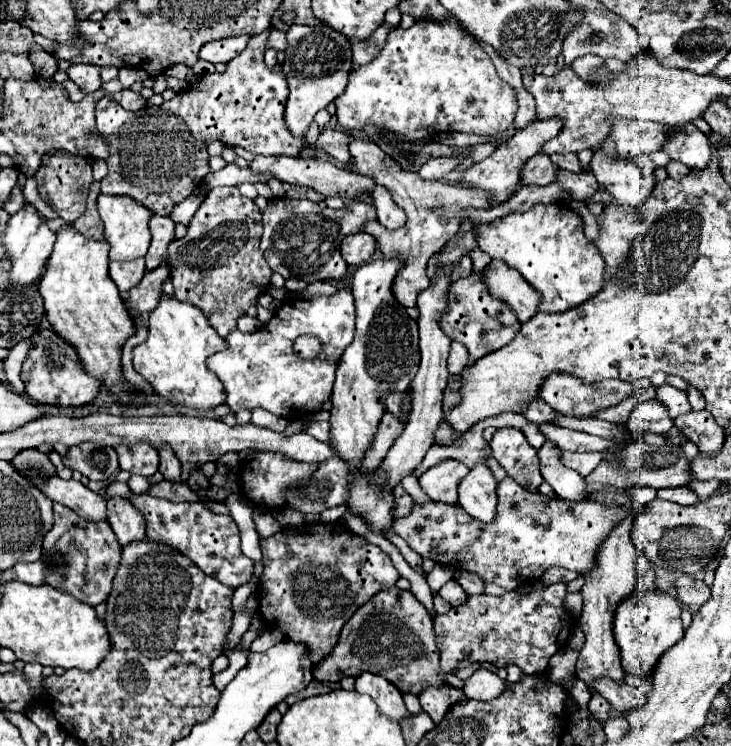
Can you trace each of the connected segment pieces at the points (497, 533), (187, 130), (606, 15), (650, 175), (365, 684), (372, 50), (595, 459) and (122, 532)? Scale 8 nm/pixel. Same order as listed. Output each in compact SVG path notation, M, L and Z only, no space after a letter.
M506 477L502 483L498 483L498 515L494 523L480 523L476 519L470 519L458 505L430 501L424 505L414 505L408 517L396 519L394 533L400 535L424 559L432 559L448 567L458 565L460 569L480 575L484 583L496 583L506 591L514 591L516 587L520 587L520 583L526 583L528 579L538 579L550 567L564 567L576 573L588 573L596 563L598 547L604 543L608 533L628 515L630 511L622 505L608 507L596 501L574 503L564 499L548 501L542 493L530 493L516 485L510 477Z
M262 31L248 41L248 47L226 65L224 73L200 77L188 91L176 93L174 99L160 107L142 107L136 113L124 111L112 97L102 97L96 105L96 127L108 139L110 157L108 175L102 179L102 193L128 195L154 211L168 217L180 201L192 195L200 181L210 172L206 147L210 141L242 147L256 155L290 155L316 149L332 155L340 163L350 163L350 135L324 129L314 147L306 139L294 137L284 123L284 107L288 99L288 81L280 67L266 67L264 51L270 31Z
M590 5L590 9L584 9L584 21L576 29L572 29L572 33L568 35L568 39L563 43L564 66L570 66L572 59L576 59L580 55L586 55L586 53L594 53L594 55L600 55L604 59L616 57L616 59L620 59L624 63L632 61L634 57L646 57L646 51L638 43L636 29L626 19L618 17L616 13L612 13L612 11L604 9L604 7L602 7L602 11L600 9L592 11L592 5Z
M606 141L604 147L594 151L590 165L602 189L612 193L614 201L610 205L640 207L656 185L656 165L636 165L634 161L616 157L612 141Z
M364 673L360 675L360 679L356 679L356 691L370 695L376 701L378 711L388 719L394 719L400 723L410 715L406 711L400 691L396 691L396 687L392 687L392 683L388 683L384 677Z
M384 21L368 39L362 39L362 41L354 41L352 43L352 53L354 53L354 67L360 67L360 65L366 65L386 43L386 37L388 33L392 31L392 27Z
M564 451L564 453L562 453L562 461L564 461L570 469L578 471L582 477L590 475L590 473L598 467L598 463L600 463L602 459L604 459L602 453L578 453L578 451Z
M124 497L108 499L106 509L108 509L106 519L112 525L116 537L122 545L126 545L130 541L140 541L146 537L144 517L140 511L136 511L136 507L128 499L124 499Z

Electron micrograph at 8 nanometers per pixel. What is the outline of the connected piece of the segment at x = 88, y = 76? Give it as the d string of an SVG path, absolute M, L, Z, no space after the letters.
M70 65L70 69L66 71L70 81L74 81L82 93L94 93L100 89L102 81L100 81L100 67L96 65Z

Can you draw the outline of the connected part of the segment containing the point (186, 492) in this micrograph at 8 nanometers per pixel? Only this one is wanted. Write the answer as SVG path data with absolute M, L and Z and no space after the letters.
M166 480L151 485L148 494L173 502L195 502L199 500L199 496L186 483L172 483Z

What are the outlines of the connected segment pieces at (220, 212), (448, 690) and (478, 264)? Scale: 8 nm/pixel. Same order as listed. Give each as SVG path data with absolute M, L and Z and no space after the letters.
M216 187L208 193L196 215L188 225L188 235L184 239L176 239L168 247L168 265L172 267L172 285L178 301L192 303L200 311L204 311L208 323L216 329L218 335L226 337L232 329L236 329L238 317L246 313L250 305L258 301L258 297L268 289L272 269L268 267L262 251L262 213L254 205L252 199L244 197L238 187Z
M440 687L440 689L428 689L424 691L424 695L420 697L420 705L422 709L430 715L430 719L438 725L444 715L448 713L448 709L460 701L464 701L464 693L458 687Z
M479 248L472 250L469 253L469 256L471 257L473 262L473 271L476 273L482 271L483 268L491 261L491 257L481 251Z

